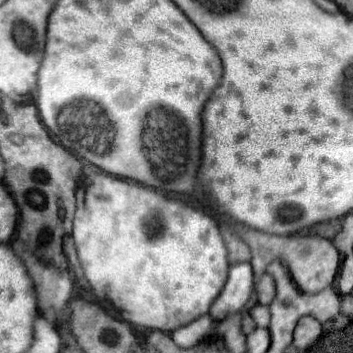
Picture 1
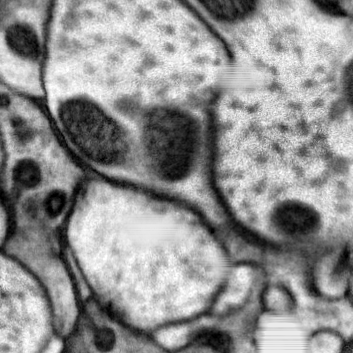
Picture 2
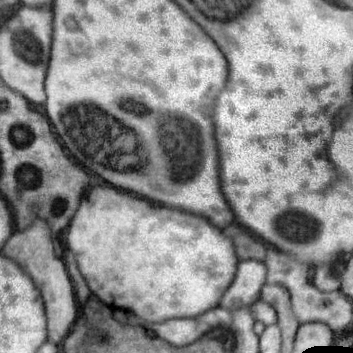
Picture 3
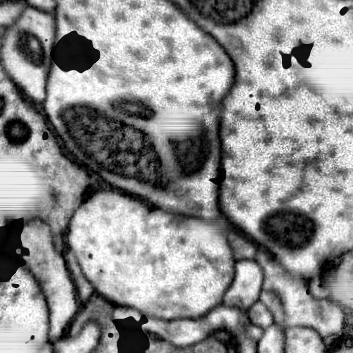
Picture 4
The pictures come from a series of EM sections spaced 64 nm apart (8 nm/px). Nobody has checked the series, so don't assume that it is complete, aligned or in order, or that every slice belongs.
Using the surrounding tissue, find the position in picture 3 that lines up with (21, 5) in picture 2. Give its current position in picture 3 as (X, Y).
(25, 6)

